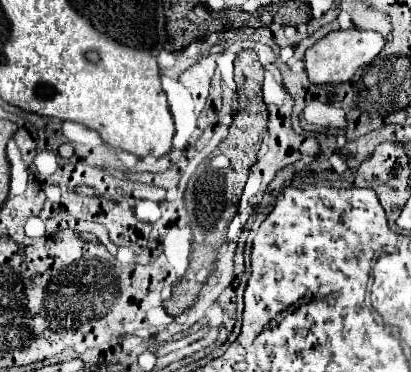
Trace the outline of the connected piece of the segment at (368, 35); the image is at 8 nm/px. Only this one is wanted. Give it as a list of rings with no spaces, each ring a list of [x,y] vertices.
[[[336,30],[318,40],[312,48],[306,50],[306,72],[312,84],[338,84],[338,82],[348,82],[356,70],[364,64],[370,64],[380,50],[384,48],[384,38],[378,32],[370,30]]]

